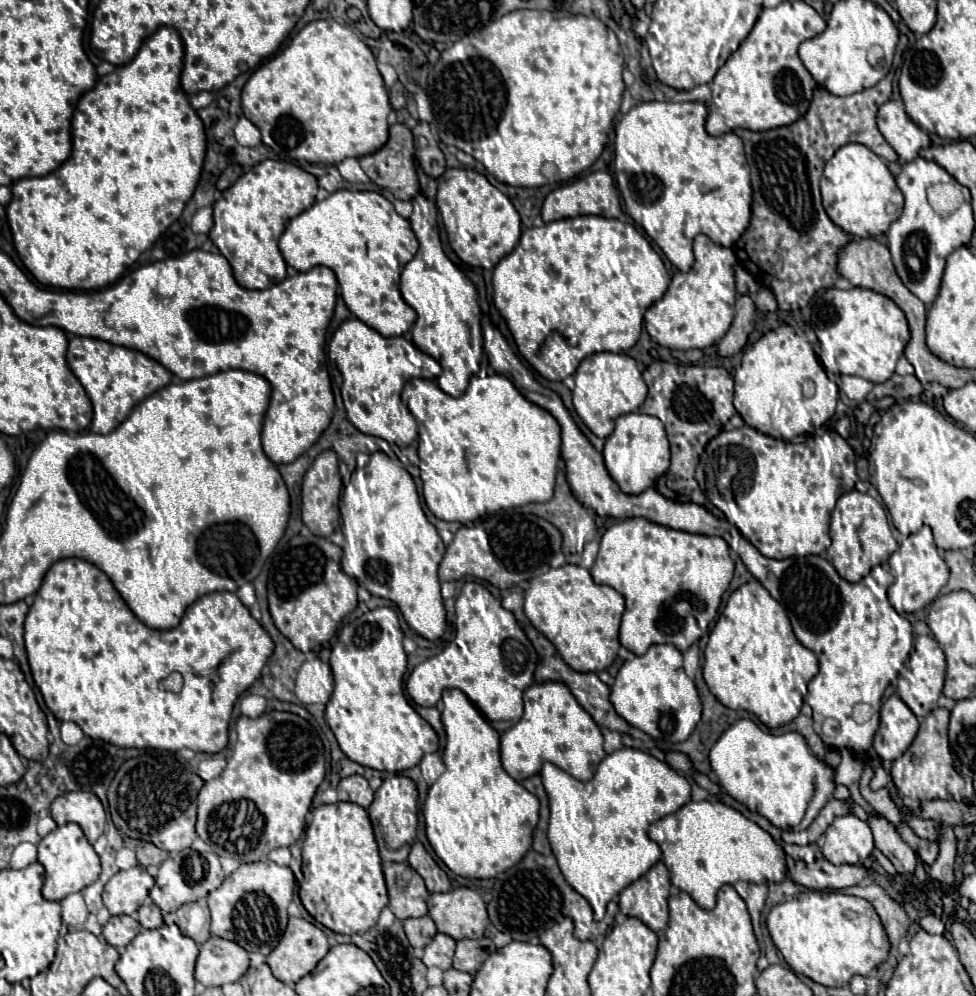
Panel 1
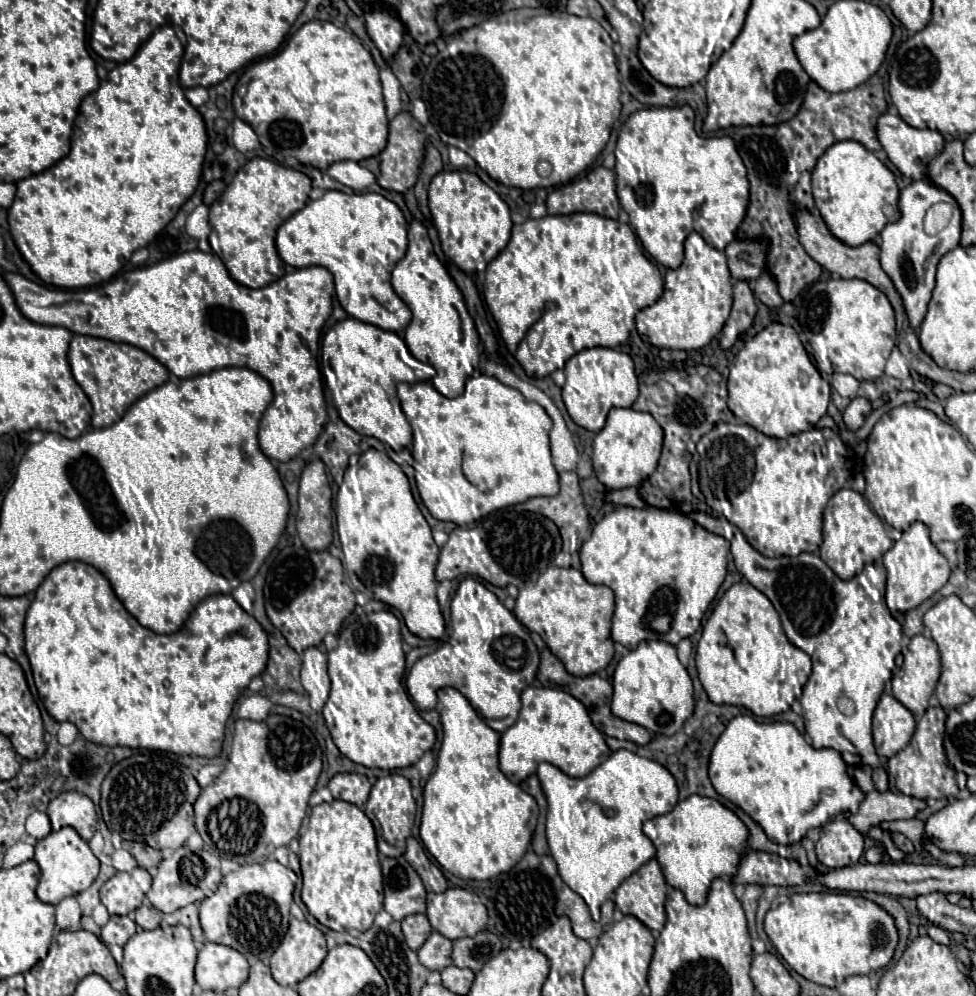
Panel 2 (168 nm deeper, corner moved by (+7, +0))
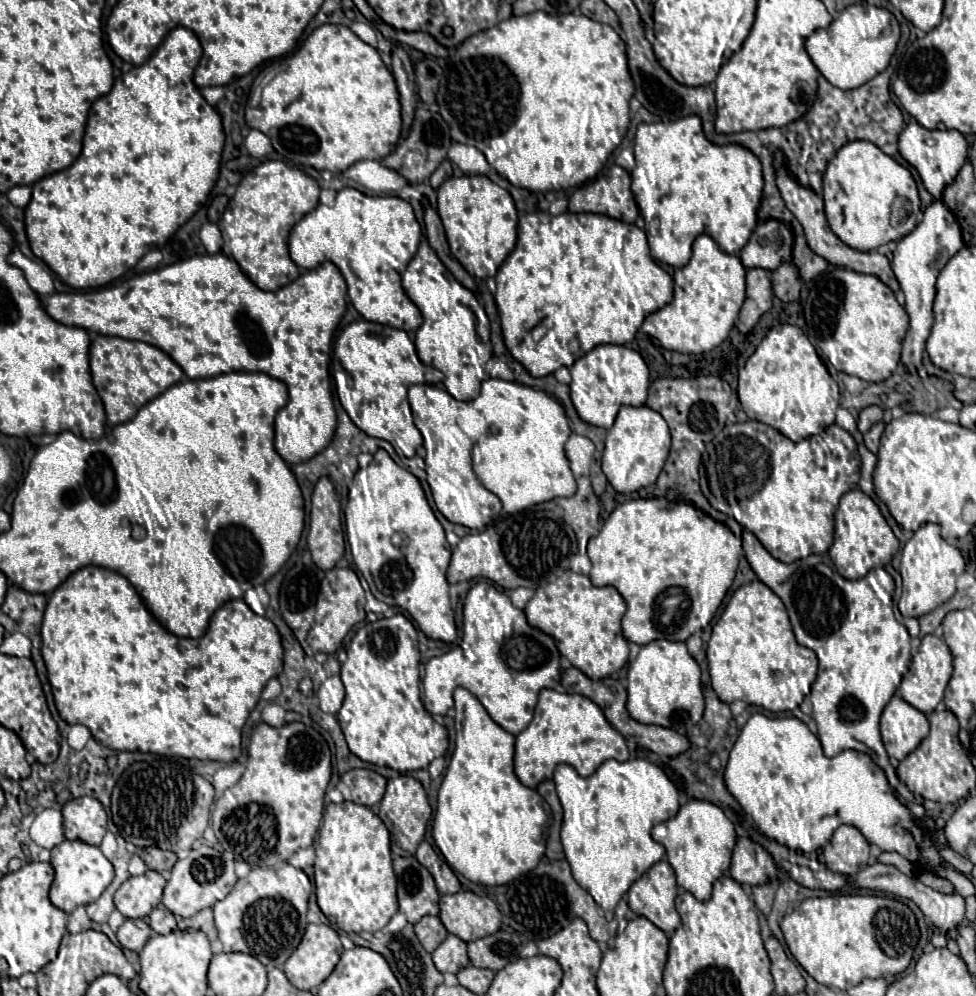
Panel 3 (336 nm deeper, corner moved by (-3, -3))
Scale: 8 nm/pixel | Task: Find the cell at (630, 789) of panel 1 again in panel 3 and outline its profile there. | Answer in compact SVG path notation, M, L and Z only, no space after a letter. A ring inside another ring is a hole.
M632 758L626 762L606 760L588 778L578 776L578 772L572 766L560 764L554 770L554 784L564 808L560 838L562 838L566 860L572 868L572 876L604 910L606 920L612 920L614 908L620 902L620 898L628 892L630 884L636 882L652 864L664 858L666 854L664 846L652 840L652 828L676 816L680 808L680 790L672 782L672 778L664 772L664 768L652 764L646 758Z

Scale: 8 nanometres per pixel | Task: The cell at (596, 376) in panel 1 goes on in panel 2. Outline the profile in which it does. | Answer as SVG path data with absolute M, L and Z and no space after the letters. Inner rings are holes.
M610 347L582 349L566 361L564 375L566 383L562 387L562 399L566 411L576 425L588 431L600 431L612 407L632 407L638 397L638 379L630 355Z

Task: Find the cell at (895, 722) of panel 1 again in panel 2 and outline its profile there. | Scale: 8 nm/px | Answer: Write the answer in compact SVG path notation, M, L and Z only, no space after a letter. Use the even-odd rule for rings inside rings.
M882 695L872 717L872 733L876 753L880 757L892 757L904 745L908 745L916 729L914 715L892 695Z

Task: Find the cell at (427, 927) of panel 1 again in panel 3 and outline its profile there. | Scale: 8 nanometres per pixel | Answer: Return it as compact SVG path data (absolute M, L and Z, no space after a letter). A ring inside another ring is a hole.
M424 916L420 922L414 924L414 932L420 944L426 948L426 952L434 952L438 944L448 936L444 924L436 916Z

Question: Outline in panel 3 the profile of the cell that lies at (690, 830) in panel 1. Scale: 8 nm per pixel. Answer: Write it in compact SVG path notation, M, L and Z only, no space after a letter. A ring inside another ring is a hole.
M688 800L674 818L658 824L652 830L652 836L666 848L678 886L694 894L696 900L710 900L712 884L730 868L730 856L738 838L734 820L730 820L718 804L710 804L708 800Z

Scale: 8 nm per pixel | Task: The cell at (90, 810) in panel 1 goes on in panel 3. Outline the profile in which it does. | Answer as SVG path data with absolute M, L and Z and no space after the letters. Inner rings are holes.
M92 796L70 800L62 808L64 834L68 840L82 840L98 846L106 834L106 810Z

